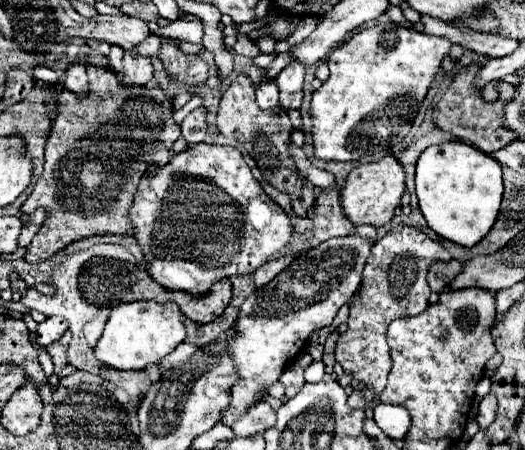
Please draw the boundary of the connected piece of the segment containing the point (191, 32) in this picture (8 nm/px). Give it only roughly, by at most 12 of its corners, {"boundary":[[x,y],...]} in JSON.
{"boundary":[[196,16],[152,30],[162,38],[200,44],[202,22]]}

